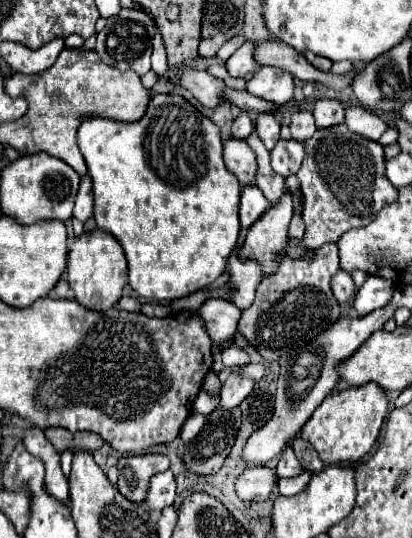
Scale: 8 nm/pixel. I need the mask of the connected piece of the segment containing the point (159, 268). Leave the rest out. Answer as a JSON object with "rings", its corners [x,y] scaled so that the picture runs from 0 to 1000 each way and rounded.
{"rings":[[[376,177],[357,199],[357,210],[347,221],[328,229],[294,229],[274,221],[211,221],[197,229],[187,247],[192,277],[206,292],[206,303],[216,310],[216,325],[226,333],[226,355],[231,355],[231,411],[235,422],[269,433],[294,459],[303,463],[308,489],[313,489],[313,530],[323,541],[333,541],[352,556],[386,556],[386,559],[420,559],[454,552],[502,530],[512,530],[532,511],[541,511],[551,496],[551,481],[575,452],[585,418],[580,418],[580,370],[585,370],[585,344],[575,329],[566,329],[546,307],[541,307],[541,270],[532,255],[532,236],[498,217],[478,199],[468,199],[454,184],[434,177]]]}

